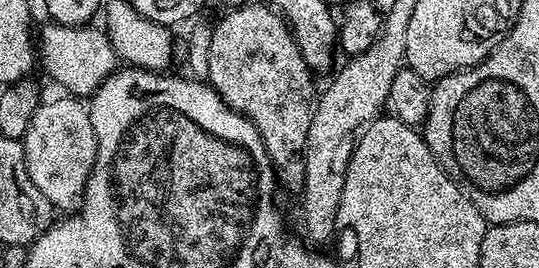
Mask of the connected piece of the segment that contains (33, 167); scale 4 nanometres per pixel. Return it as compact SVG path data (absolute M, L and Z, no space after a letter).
M64 98L42 102L35 117L31 117L31 125L27 125L23 142L27 173L31 181L35 181L35 189L39 189L58 212L69 213L85 194L85 186L97 160L97 142L88 106L80 98Z

